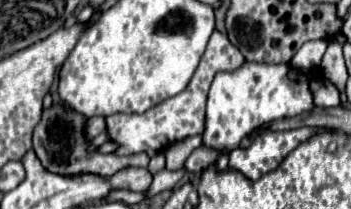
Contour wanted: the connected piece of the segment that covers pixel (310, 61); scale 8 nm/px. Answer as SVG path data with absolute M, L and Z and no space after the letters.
M323 39L306 42L291 58L293 68L299 68L303 72L315 72L321 64L326 48L327 41Z

